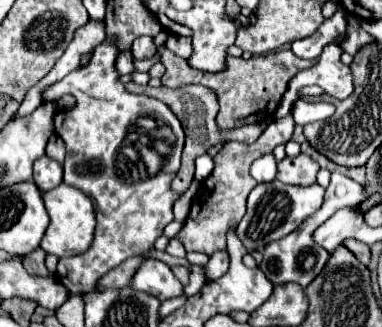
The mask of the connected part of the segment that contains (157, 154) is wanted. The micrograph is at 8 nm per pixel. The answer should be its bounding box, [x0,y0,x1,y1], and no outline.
[44,40,184,296]

